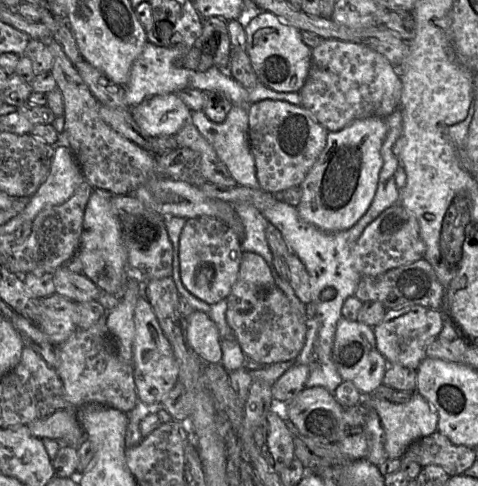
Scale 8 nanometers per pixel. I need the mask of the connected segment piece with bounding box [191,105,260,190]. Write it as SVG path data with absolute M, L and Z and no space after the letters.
M232 105L226 119L221 123L211 121L203 111L195 110L192 111L191 122L196 126L201 135L212 145L217 156L224 163L238 186L245 186L255 190L260 189L256 177L254 157L251 153L249 144L247 108Z

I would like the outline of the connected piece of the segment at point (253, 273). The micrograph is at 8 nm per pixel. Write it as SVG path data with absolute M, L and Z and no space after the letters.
M242 252L239 272L226 298L226 320L246 359L268 366L296 359L301 353L308 331L307 321L291 306L285 293L276 285L269 266L255 253Z

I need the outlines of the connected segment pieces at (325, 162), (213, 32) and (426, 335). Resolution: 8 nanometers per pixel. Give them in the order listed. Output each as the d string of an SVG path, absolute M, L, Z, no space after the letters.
M380 117L357 119L338 131L328 132L324 149L299 186L302 196L296 209L300 219L327 232L337 232L352 227L367 212L374 198L383 166L381 147L386 135L386 120Z
M220 17L203 18L202 34L194 47L199 51L198 70L205 71L212 66L228 70L231 41L227 21Z
M422 305L388 309L382 321L373 327L377 349L388 364L417 370L420 363L428 357L426 348L440 334L443 323L444 315L441 310Z

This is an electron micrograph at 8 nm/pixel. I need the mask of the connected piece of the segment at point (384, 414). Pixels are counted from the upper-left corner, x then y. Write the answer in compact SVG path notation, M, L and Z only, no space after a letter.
M417 391L408 402L402 404L380 400L371 394L362 394L360 404L365 404L377 411L385 432L384 447L389 459L402 458L411 443L437 431L437 412Z

